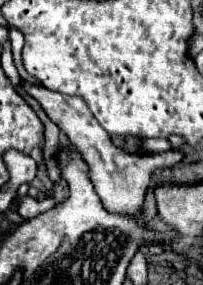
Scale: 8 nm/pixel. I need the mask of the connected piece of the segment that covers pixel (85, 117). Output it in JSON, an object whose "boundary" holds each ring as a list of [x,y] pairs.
{"boundary":[[[26,80],[22,84],[24,84],[24,90],[28,90],[28,94],[40,102],[40,106],[50,116],[50,120],[58,124],[58,128],[68,136],[70,144],[74,148],[78,148],[82,158],[88,162],[90,178],[94,182],[96,194],[100,196],[104,208],[108,212],[142,218],[144,216],[142,206],[144,206],[146,190],[152,182],[152,174],[156,170],[176,166],[183,159],[183,153],[178,150],[170,150],[170,152],[162,152],[162,154],[128,154],[112,144],[108,132],[104,132],[104,128],[96,122],[96,118],[92,118],[92,112],[88,110],[88,106],[82,98],[62,96],[60,92],[52,92],[44,86],[34,86]]]}

